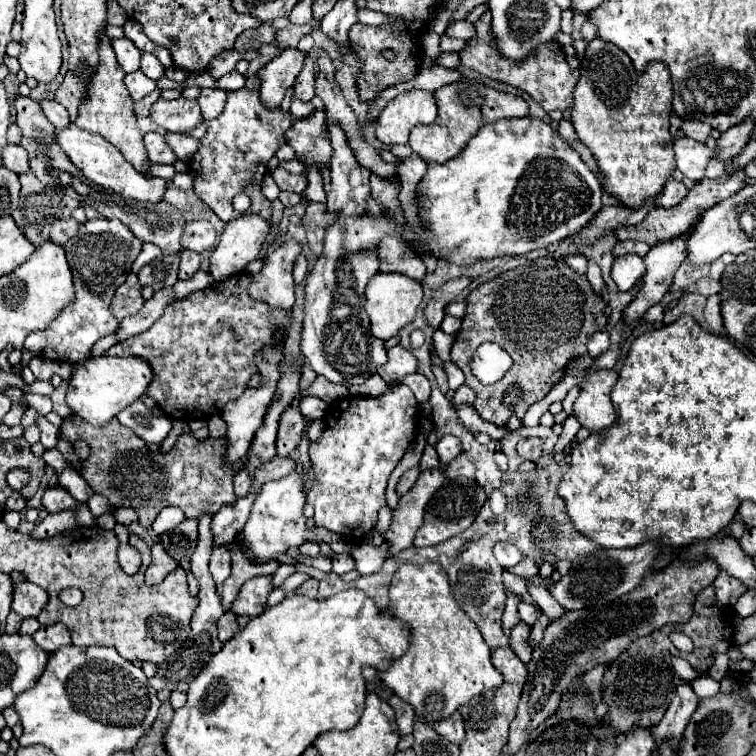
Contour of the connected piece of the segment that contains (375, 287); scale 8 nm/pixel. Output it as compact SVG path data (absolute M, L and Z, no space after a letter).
M377 272L377 276L373 276L365 288L365 310L371 318L371 334L381 340L389 340L391 336L395 336L401 328L413 322L421 298L423 298L423 290L417 280L403 274Z

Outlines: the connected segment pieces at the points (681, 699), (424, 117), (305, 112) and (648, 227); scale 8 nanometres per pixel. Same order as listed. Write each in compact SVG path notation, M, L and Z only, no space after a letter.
M689 684L677 686L675 698L669 704L663 720L653 728L653 734L655 734L657 744L663 738L671 738L671 740L675 740L673 744L677 744L677 740L683 736L685 726L687 726L691 714L695 712L697 704L699 704L699 698L695 696L693 688L689 688Z
M407 90L395 96L379 114L377 138L391 144L407 144L411 128L417 124L433 124L437 120L437 104L433 92Z
M297 96L291 98L291 116L295 120L299 120L301 116L309 116L309 112L313 112L313 106L309 102L303 102Z
M743 168L735 170L733 174L715 178L715 180L703 178L701 182L697 182L697 184L689 190L689 194L685 196L685 200L683 200L681 204L677 204L675 208L671 208L671 210L663 210L661 206L659 206L659 208L653 208L653 210L647 212L647 216L645 216L645 220L643 220L641 224L629 226L629 228L619 228L615 234L617 234L619 240L641 240L641 242L649 244L651 248L657 246L657 244L669 242L669 240L673 240L673 238L681 238L681 236L685 236L685 234L691 232L691 228L701 220L701 216L703 216L705 210L709 210L713 204L717 204L717 202L721 202L721 200L733 196L735 192L739 192L739 190L745 186L745 180L747 180L747 174L745 174Z

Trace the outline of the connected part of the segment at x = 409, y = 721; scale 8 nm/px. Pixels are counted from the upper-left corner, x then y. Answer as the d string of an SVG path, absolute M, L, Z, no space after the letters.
M397 696L389 698L389 706L395 710L397 716L397 726L399 726L399 736L407 736L413 730L413 722L415 722L415 712L411 708L411 704L401 702Z

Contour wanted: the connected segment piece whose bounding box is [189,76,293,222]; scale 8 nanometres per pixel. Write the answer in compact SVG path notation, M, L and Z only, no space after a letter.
M249 76L245 86L241 90L233 90L227 92L227 104L225 110L209 122L209 132L201 138L201 148L197 150L197 154L191 158L191 176L195 180L195 194L223 220L229 222L233 218L237 218L239 214L233 210L233 196L245 192L251 198L251 206L249 206L249 214L259 214L261 218L269 220L271 218L271 202L261 194L261 180L267 174L267 162L269 158L275 154L275 150L281 146L281 132L285 132L285 128L289 128L289 124L293 124L291 116L283 116L281 110L279 112L269 112L261 100L259 100L259 80L255 76Z

